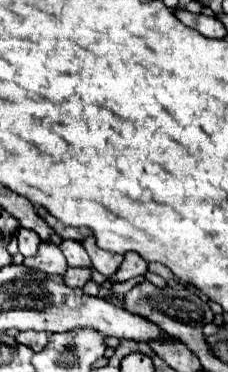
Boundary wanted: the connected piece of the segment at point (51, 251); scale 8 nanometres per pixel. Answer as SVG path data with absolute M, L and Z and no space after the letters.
M40 243L38 253L34 257L24 259L22 265L34 271L42 271L46 275L64 275L68 269L60 247L52 243Z

